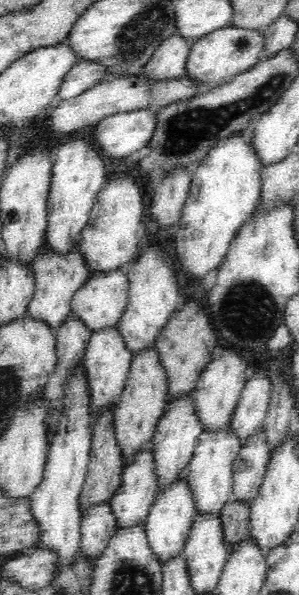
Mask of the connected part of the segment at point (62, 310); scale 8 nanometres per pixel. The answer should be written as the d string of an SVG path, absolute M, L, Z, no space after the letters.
M76 239L67 250L54 250L50 244L42 244L31 259L35 273L35 292L27 305L28 314L42 318L57 329L57 325L71 312L71 301L78 286L89 274L86 256L80 252L79 239Z

